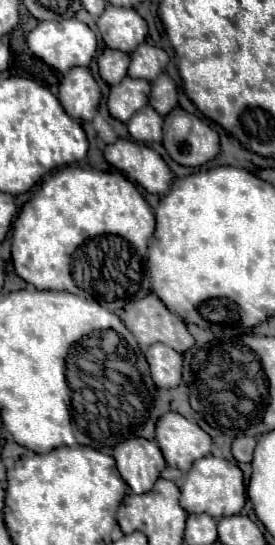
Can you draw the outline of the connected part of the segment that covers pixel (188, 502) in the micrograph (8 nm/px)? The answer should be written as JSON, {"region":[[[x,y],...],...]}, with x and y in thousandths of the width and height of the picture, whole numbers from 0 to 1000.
{"region":[[[745,837],[716,844],[702,859],[673,870],[673,881],[658,888],[658,928],[687,943],[760,943],[782,954],[796,954],[811,947],[869,943],[884,925],[891,925],[891,881],[862,851],[840,851],[818,840]]]}

